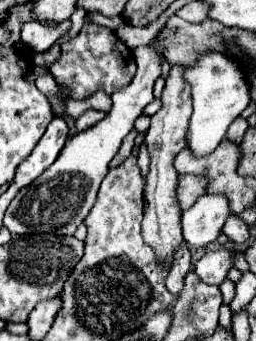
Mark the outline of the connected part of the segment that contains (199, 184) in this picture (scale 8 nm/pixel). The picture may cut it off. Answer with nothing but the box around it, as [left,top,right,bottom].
[177,175,209,209]

